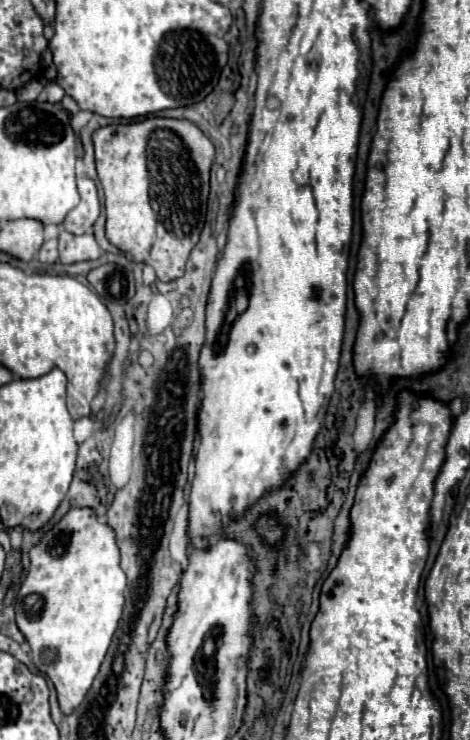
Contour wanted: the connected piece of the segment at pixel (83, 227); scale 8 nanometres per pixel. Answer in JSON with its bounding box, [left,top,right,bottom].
[64,177,100,235]

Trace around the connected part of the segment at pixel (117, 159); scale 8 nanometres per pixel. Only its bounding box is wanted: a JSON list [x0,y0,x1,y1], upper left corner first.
[92,117,214,283]

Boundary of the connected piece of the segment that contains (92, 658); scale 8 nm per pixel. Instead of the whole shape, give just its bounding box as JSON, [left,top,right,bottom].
[14,507,126,715]

